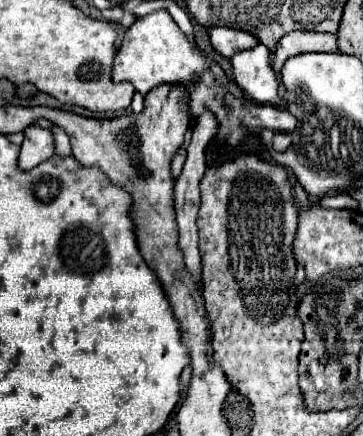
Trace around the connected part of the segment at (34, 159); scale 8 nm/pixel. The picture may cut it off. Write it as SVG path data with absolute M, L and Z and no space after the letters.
M29 126L23 134L25 134L25 140L21 144L21 154L19 154L21 170L31 170L55 154L55 140L51 130Z

